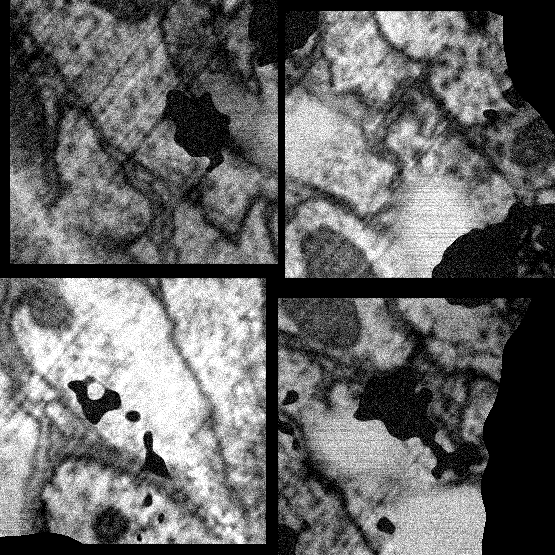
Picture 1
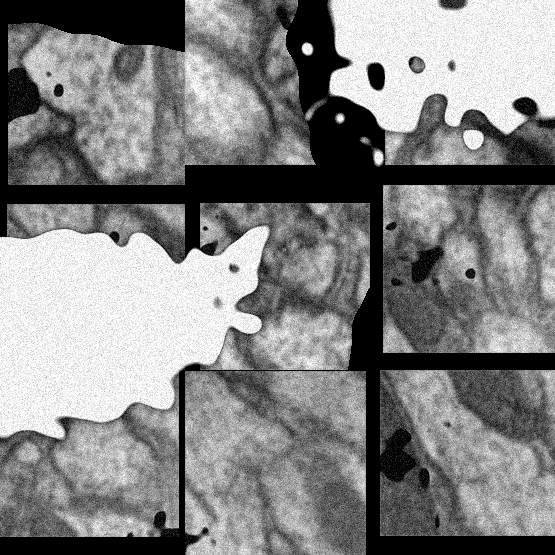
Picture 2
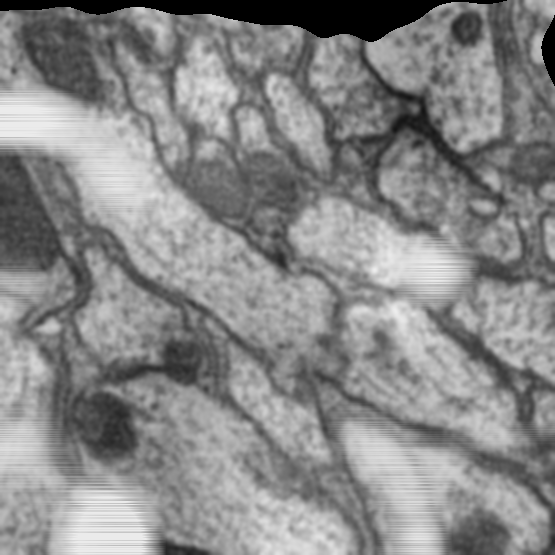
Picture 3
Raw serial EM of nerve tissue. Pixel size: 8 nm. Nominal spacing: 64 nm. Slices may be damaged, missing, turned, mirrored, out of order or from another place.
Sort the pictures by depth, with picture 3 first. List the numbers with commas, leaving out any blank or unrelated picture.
3, 2, 1

